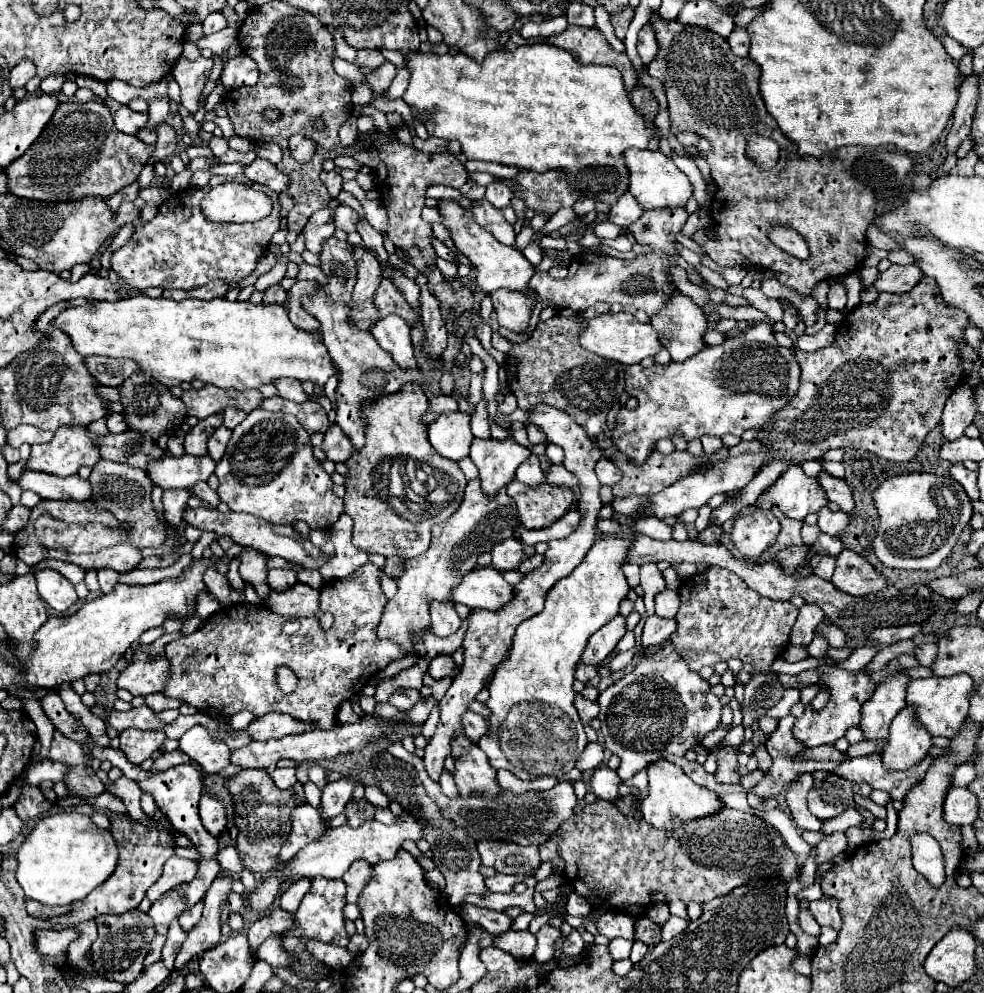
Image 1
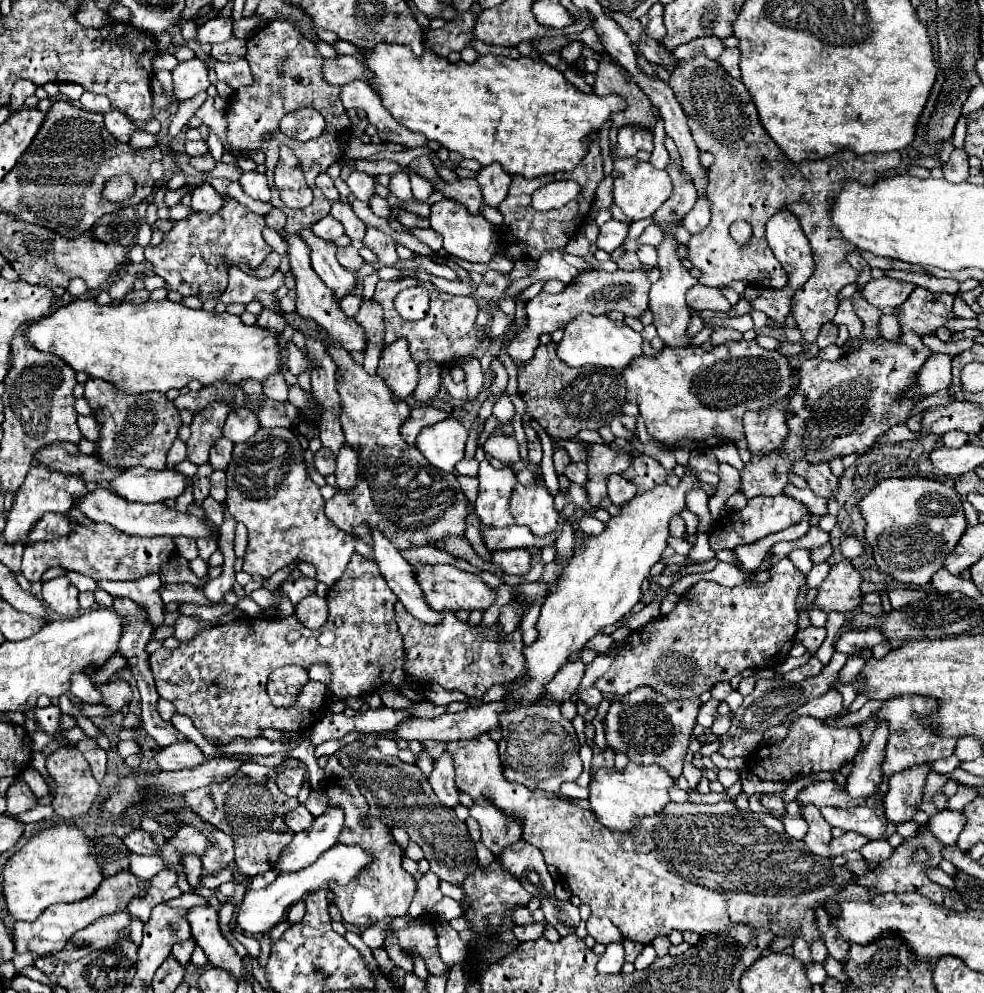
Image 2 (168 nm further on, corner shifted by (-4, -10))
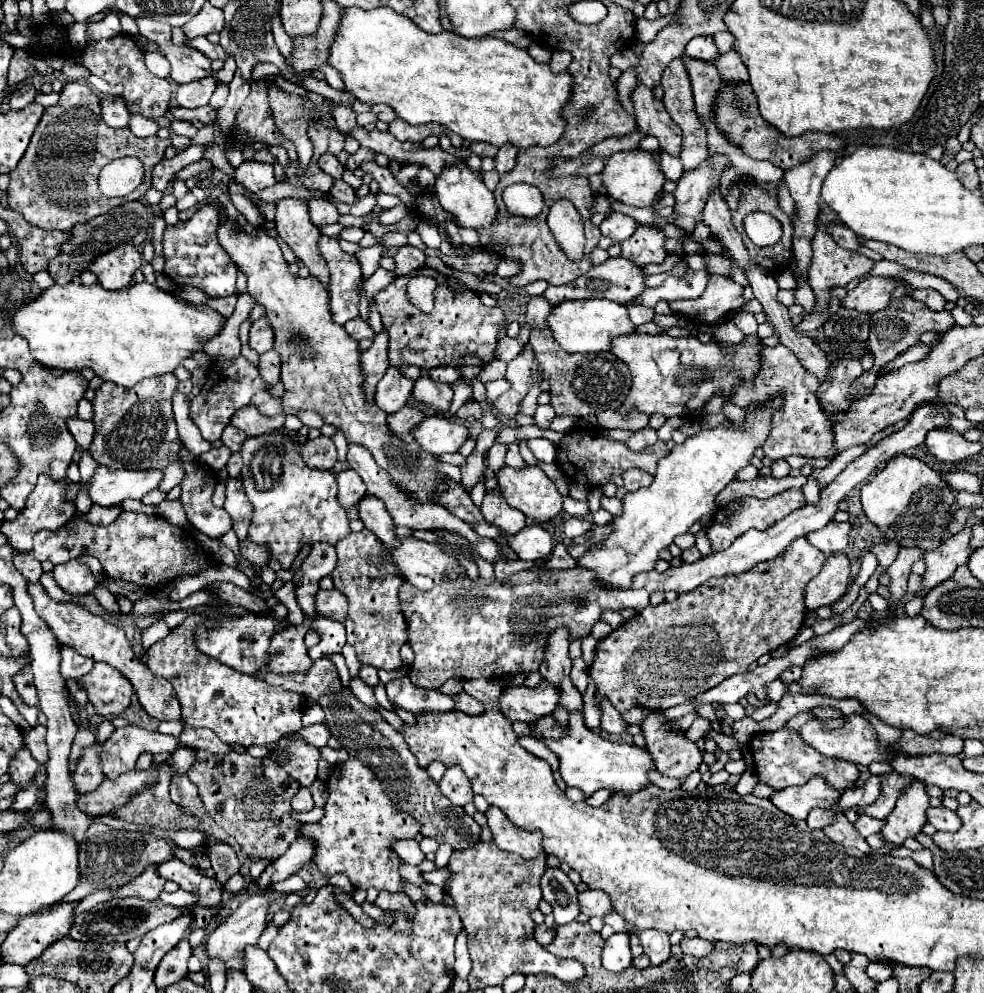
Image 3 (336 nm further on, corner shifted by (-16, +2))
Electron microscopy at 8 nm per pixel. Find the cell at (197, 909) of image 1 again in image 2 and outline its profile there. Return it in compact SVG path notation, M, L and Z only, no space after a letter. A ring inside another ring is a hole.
M190 937L188 941L180 941L180 943L176 943L174 947L172 947L172 957L176 957L176 961L180 961L180 965L188 965L188 961L190 961L190 955L192 955L192 949L196 947L196 941Z

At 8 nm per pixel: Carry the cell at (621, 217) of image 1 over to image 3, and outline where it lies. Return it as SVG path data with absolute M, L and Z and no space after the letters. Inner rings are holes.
M610 213L602 225L600 225L600 231L602 235L610 237L614 243L622 243L624 239L628 239L634 231L636 231L638 223L628 217L628 215L622 215L622 213Z

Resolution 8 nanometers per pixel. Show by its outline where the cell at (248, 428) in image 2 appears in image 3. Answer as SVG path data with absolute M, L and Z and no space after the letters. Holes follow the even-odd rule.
M246 405L232 415L230 423L234 427L242 429L248 437L252 437L252 435L264 435L264 433L270 433L270 431L284 427L284 415L268 417L268 415L262 415L256 409L256 405Z

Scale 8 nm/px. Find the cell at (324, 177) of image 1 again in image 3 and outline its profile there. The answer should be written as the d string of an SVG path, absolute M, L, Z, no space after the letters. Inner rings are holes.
M324 155L320 157L320 167L332 175L334 179L342 179L342 173L344 173L344 165L334 157L334 155Z

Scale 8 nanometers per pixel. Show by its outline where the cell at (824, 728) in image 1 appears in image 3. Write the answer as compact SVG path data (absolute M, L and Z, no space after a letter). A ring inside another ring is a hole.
M778 729L772 733L758 733L750 741L750 751L752 751L754 763L756 763L754 769L756 769L760 783L770 785L772 789L780 791L780 789L786 789L790 785L804 785L810 777L820 775L828 781L828 785L832 785L836 789L848 789L854 785L854 781L860 775L860 771L854 763L840 761L834 757L824 757L816 749L808 747L808 743L804 743L804 739L798 735L800 733L792 731L792 729Z

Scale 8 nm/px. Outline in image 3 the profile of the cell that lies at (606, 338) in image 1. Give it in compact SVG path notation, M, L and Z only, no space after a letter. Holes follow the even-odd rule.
M588 299L588 301L564 301L554 307L548 317L548 327L554 331L556 341L568 353L592 353L592 351L608 351L612 347L614 337L630 335L636 331L636 325L630 321L624 305L608 301L608 299Z

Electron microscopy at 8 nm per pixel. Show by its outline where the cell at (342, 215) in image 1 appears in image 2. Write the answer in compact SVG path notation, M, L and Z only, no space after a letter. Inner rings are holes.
M326 215L326 217L320 219L318 223L310 225L310 229L312 229L312 233L314 233L316 237L320 237L320 239L324 239L324 241L334 241L334 239L338 239L340 235L344 235L344 229L342 229L340 221L336 221L332 215Z

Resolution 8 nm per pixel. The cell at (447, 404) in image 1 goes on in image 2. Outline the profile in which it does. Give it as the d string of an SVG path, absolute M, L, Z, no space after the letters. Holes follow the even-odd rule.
M416 407L416 409L412 409L408 421L404 421L404 425L400 427L400 435L404 437L404 441L408 441L408 445L414 445L416 435L424 427L434 425L438 421L444 421L446 417L448 417L448 413L444 413L440 409L434 409L434 407Z

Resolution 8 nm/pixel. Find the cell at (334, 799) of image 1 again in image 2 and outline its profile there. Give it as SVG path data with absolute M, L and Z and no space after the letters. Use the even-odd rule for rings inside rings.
M330 807L308 829L294 835L292 843L280 853L274 869L278 873L292 873L312 865L324 851L336 845L342 825L344 825L342 809Z

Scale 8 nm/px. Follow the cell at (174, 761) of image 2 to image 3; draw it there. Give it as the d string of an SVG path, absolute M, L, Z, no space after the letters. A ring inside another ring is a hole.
M126 725L122 729L116 729L110 739L102 743L102 747L102 771L106 779L116 779L118 775L134 769L140 753L174 753L182 745L172 735Z

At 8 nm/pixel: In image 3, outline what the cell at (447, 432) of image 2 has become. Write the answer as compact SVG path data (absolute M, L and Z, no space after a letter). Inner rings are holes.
M432 415L426 421L422 421L414 431L414 439L430 453L442 455L442 453L458 453L458 449L468 439L468 427L452 421L448 417Z

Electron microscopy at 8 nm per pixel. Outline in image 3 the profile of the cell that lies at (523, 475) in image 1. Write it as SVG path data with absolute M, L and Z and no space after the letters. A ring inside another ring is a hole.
M540 405L540 407L536 409L536 415L534 415L534 421L536 421L538 429L542 429L542 431L550 429L550 423L552 423L554 415L556 415L556 413L554 413L554 409L552 409L550 405Z

